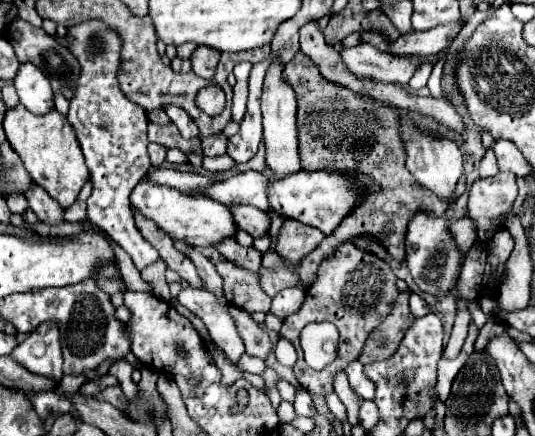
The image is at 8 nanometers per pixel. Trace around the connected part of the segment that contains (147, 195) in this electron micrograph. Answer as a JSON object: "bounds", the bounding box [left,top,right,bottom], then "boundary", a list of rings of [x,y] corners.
{"bounds":[130,178,236,246],"boundary":[[[144,178],[132,190],[130,202],[136,212],[156,222],[160,230],[164,230],[172,240],[182,240],[190,246],[214,246],[218,240],[226,236],[234,238],[236,234],[236,222],[232,218],[232,212],[224,204],[204,194],[184,194],[176,188],[162,186],[154,180]]]}

